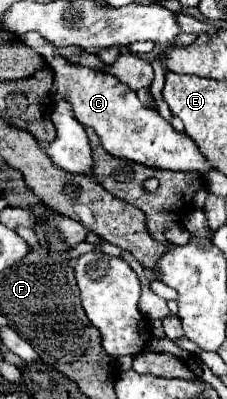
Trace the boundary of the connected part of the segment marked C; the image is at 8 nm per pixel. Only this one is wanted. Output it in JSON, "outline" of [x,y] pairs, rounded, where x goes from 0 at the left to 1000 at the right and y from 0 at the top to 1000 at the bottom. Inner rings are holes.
{"outline":[[[106,83],[79,98],[211,153],[211,163],[238,173],[238,248],[300,253],[326,293],[370,318],[405,318],[423,328],[449,368],[485,388],[740,429],[872,429],[890,439],[925,429],[907,393],[855,368],[855,353],[828,338],[767,328],[767,318],[731,308],[696,278],[634,268],[599,233],[564,213],[529,208],[502,188],[300,158],[256,123],[167,83]]]}

